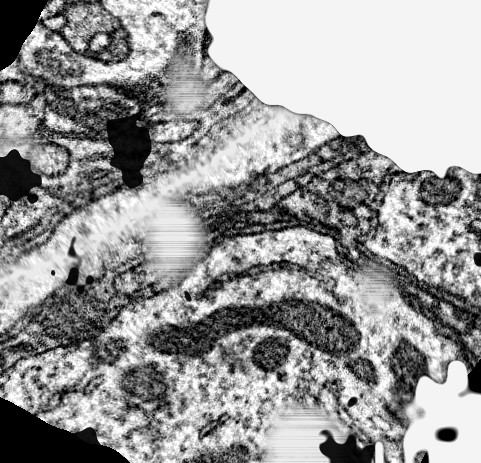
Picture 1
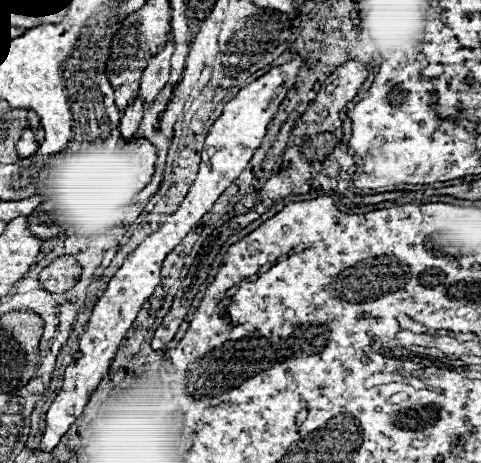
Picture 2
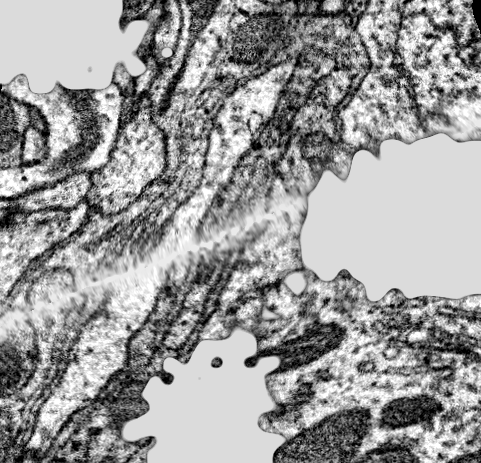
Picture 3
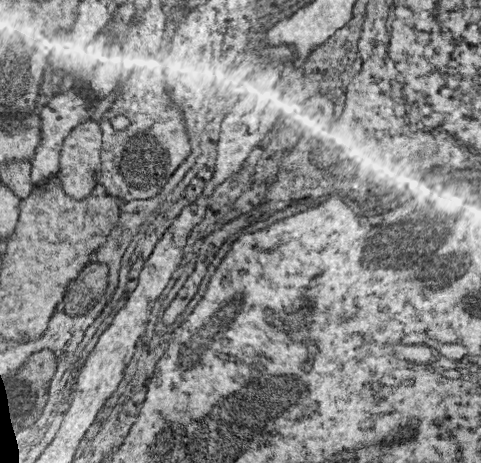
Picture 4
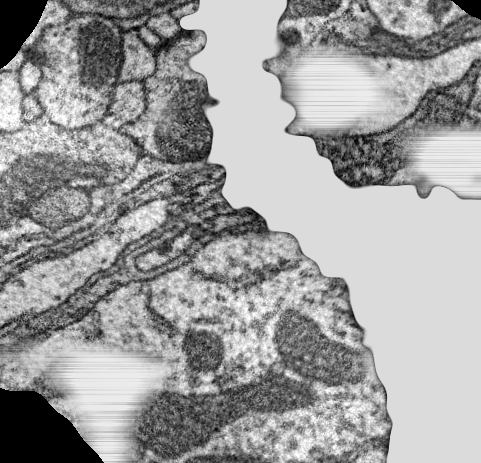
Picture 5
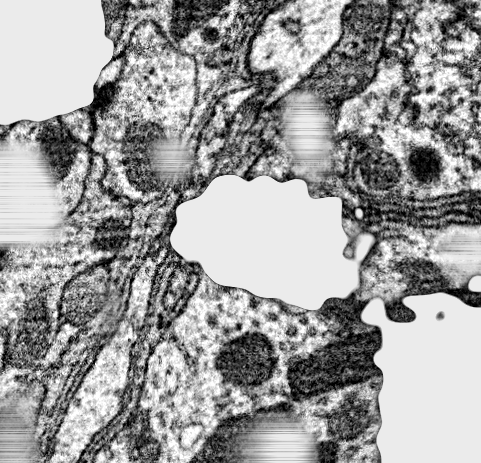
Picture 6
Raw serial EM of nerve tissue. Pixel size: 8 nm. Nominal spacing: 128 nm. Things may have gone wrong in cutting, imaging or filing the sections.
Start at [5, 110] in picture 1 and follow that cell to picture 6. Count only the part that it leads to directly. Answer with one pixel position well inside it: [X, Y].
[27, 295]

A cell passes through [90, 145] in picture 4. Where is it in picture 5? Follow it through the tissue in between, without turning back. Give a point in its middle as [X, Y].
[138, 61]

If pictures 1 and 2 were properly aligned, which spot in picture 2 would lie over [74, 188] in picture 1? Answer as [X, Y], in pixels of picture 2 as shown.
[87, 282]

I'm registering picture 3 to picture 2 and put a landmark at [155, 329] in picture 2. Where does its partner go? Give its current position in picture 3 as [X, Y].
[166, 338]

